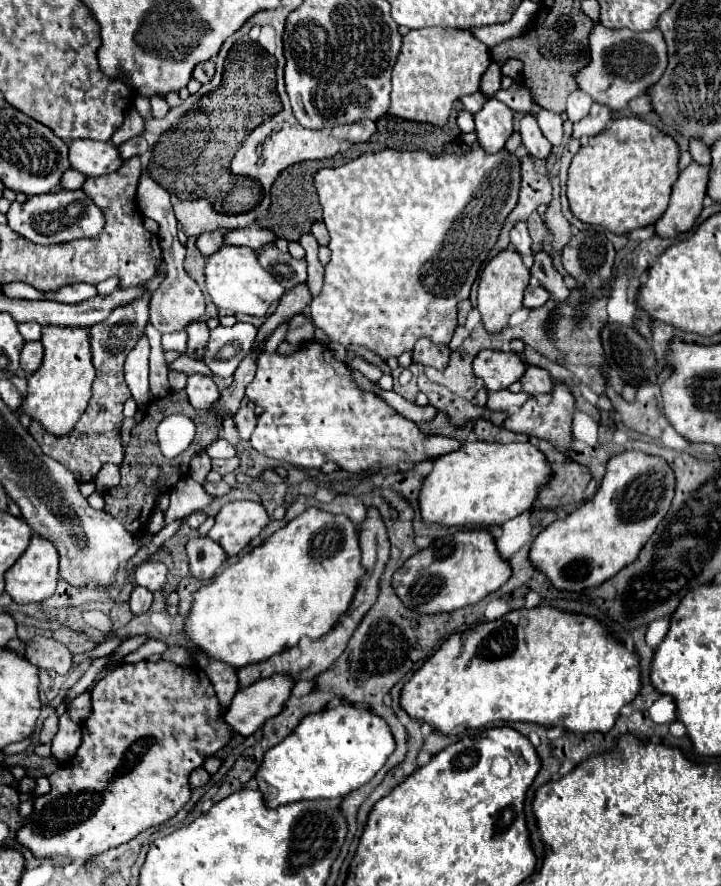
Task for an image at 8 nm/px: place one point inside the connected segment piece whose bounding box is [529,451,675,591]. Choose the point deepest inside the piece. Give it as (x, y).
(590, 545)

